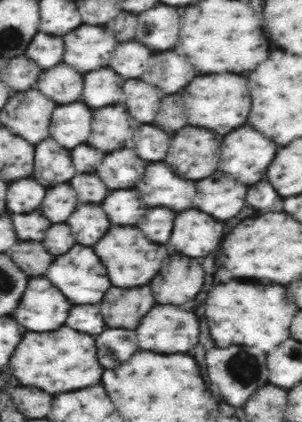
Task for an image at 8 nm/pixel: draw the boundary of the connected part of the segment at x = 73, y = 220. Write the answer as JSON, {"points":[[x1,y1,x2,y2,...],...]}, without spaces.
{"points":[[84,203,76,207,72,217,68,219,68,225,78,243,86,243,86,247,92,247,108,231,110,221,100,205]]}

